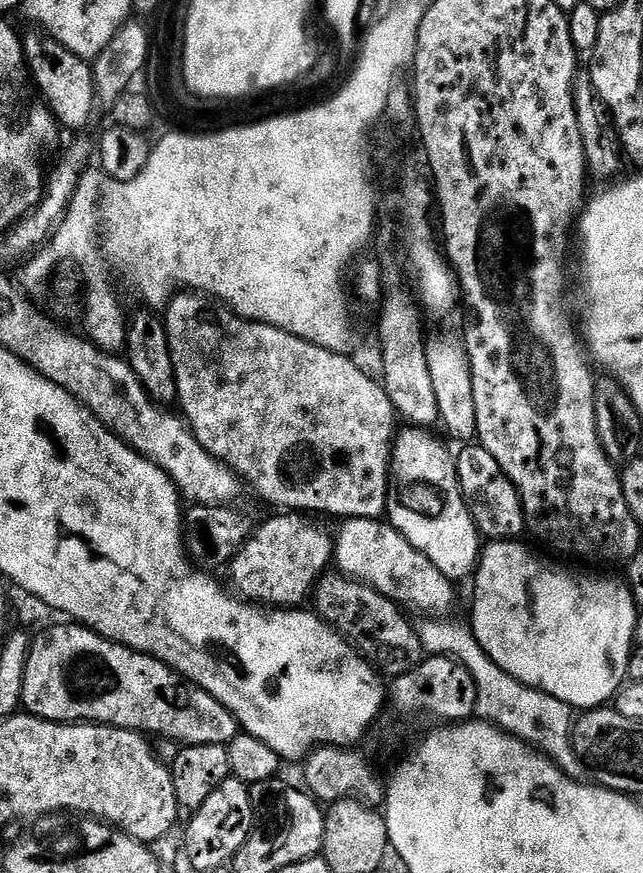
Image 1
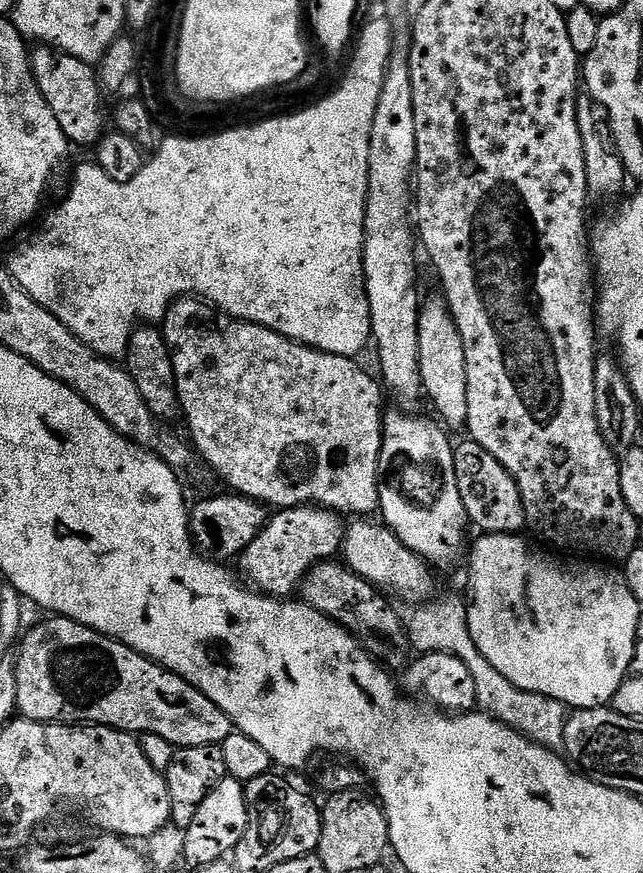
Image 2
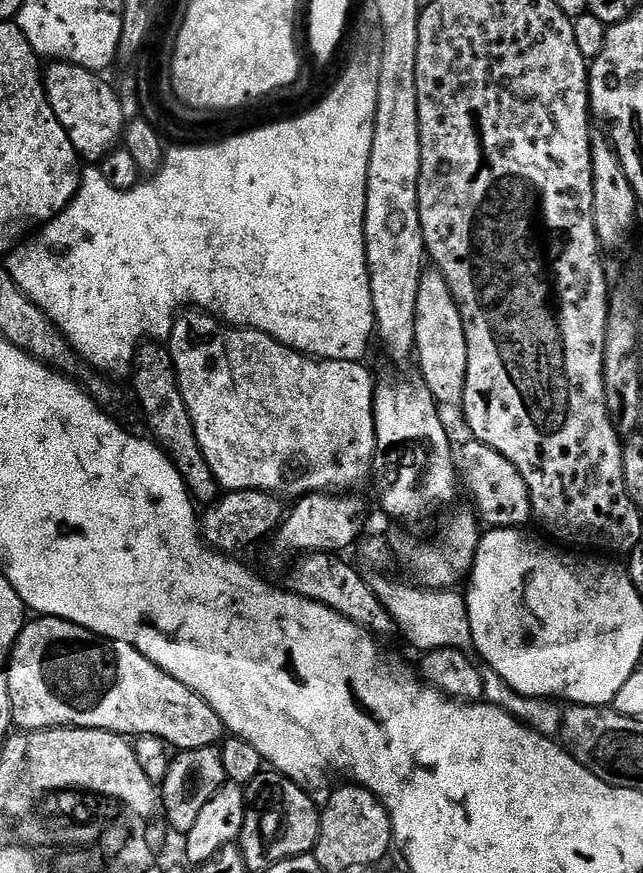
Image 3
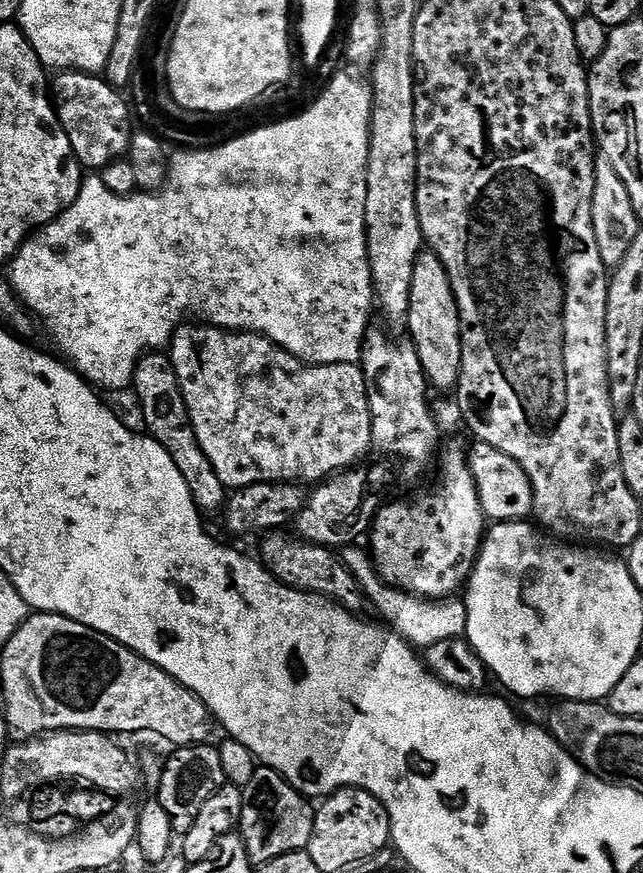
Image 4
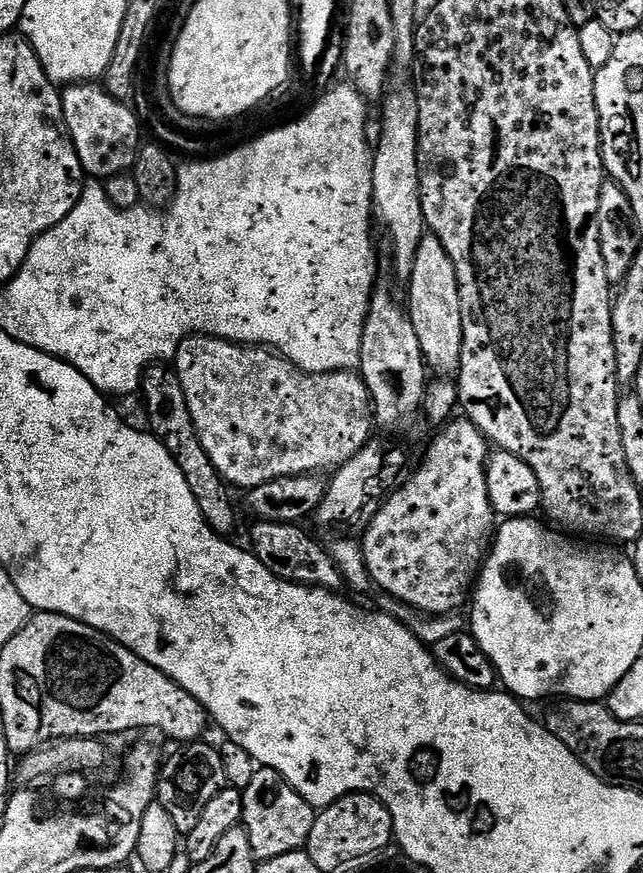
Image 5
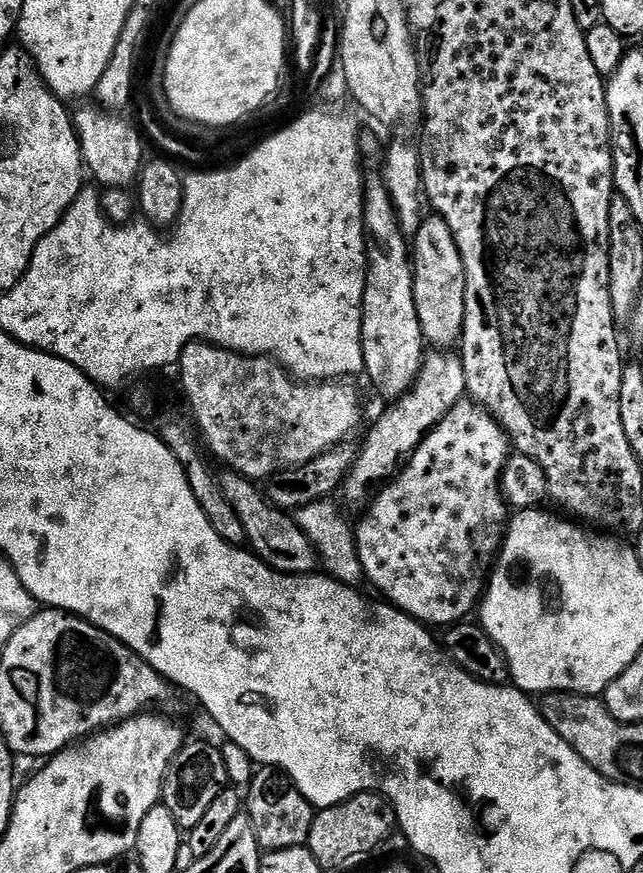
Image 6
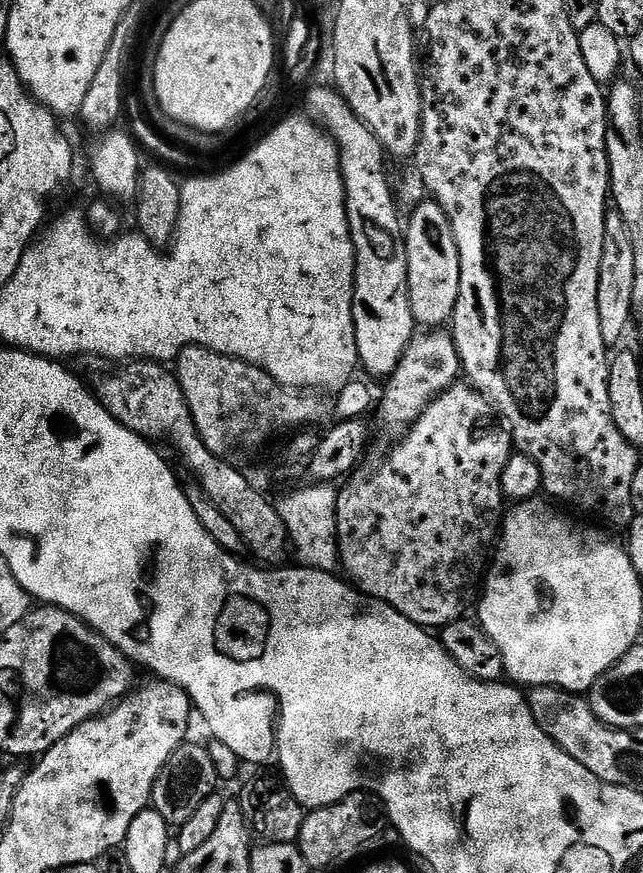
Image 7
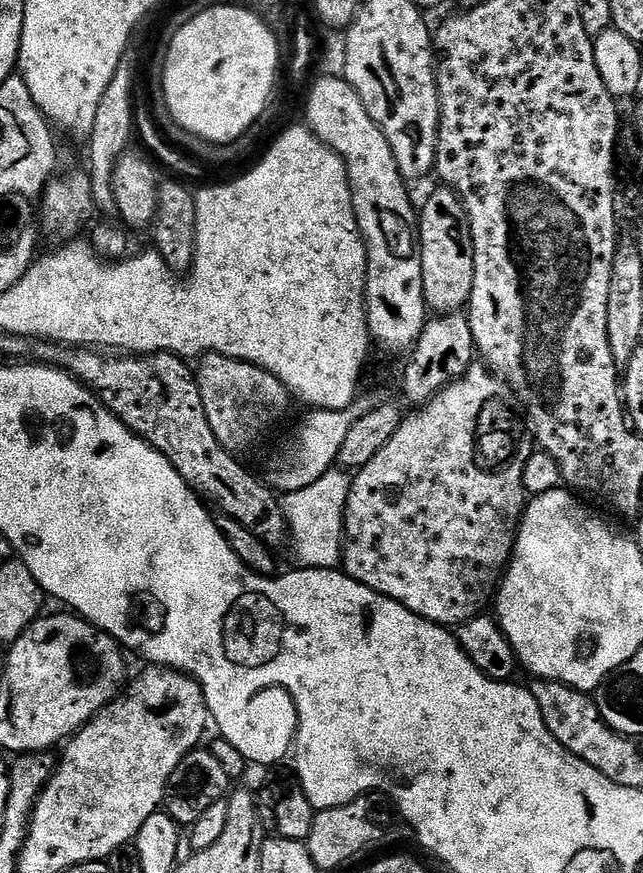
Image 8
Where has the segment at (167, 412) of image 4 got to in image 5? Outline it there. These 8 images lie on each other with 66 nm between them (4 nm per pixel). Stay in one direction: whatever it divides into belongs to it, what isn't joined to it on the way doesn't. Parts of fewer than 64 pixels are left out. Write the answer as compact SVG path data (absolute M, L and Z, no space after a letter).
M153 362L143 369L139 391L144 392L144 408L148 411L148 424L153 436L162 446L166 446L168 453L178 462L182 474L190 486L190 494L198 502L205 520L217 534L228 534L228 531L236 524L236 516L232 513L230 505L224 501L225 481L221 480L218 470L210 462L206 450L196 433L196 427L192 421L190 410L186 406L184 391L180 385L180 379L176 377L171 367L163 368L160 362Z

